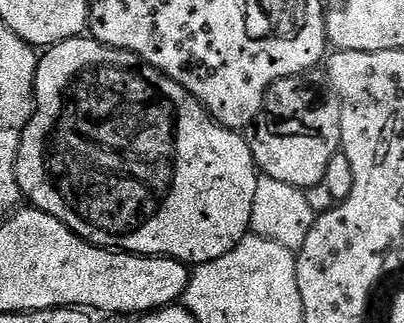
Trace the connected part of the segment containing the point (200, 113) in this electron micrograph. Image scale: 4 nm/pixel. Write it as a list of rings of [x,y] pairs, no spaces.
[[[79,35],[49,46],[39,56],[34,80],[34,114],[22,132],[16,159],[18,192],[25,200],[26,197],[30,200],[27,202],[33,208],[60,219],[60,223],[67,225],[77,237],[83,237],[88,243],[102,249],[141,253],[144,257],[171,257],[184,262],[187,267],[215,261],[220,259],[220,255],[228,255],[228,251],[232,251],[232,247],[236,247],[236,243],[250,233],[252,199],[256,199],[259,176],[260,170],[254,164],[249,140],[241,132],[226,129],[212,120],[206,108],[191,93],[165,77],[159,69],[145,65],[134,53],[108,47],[89,35]]]

